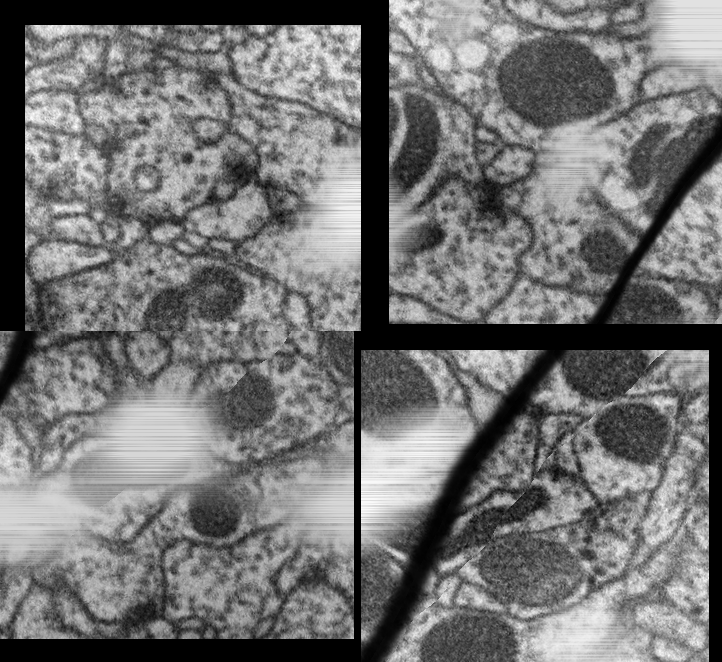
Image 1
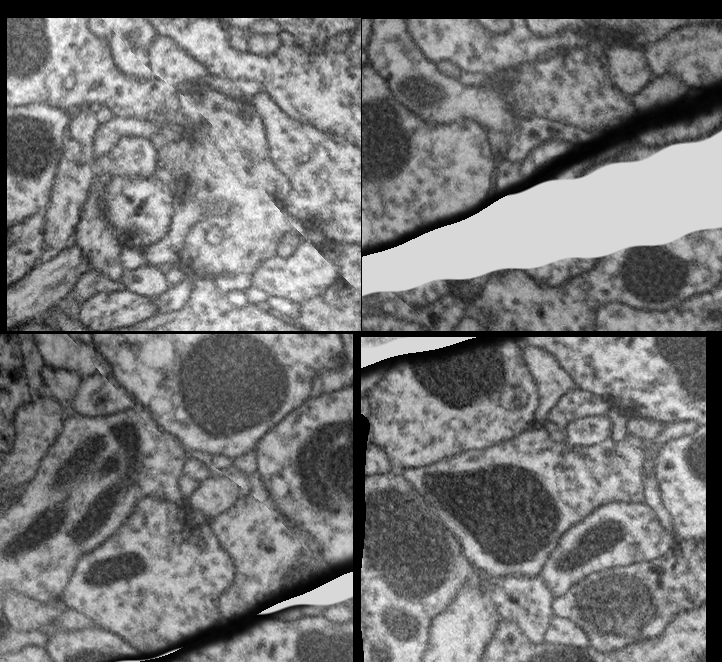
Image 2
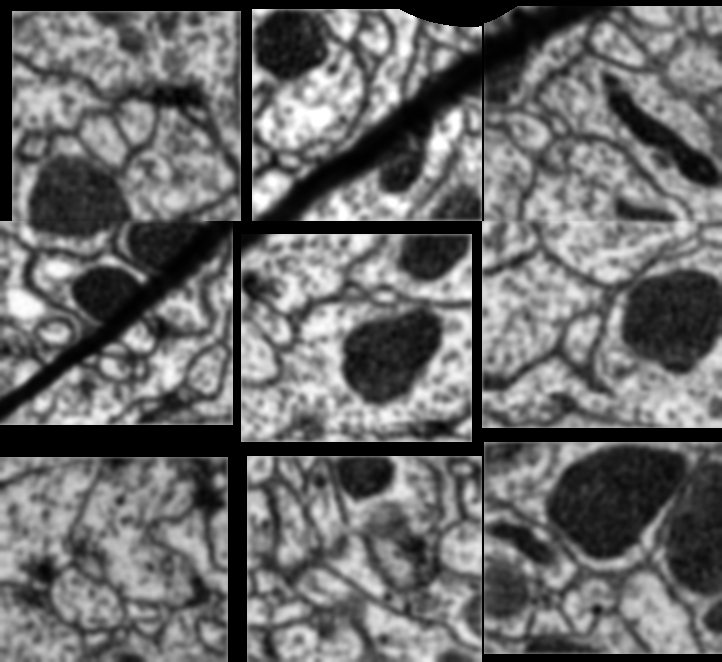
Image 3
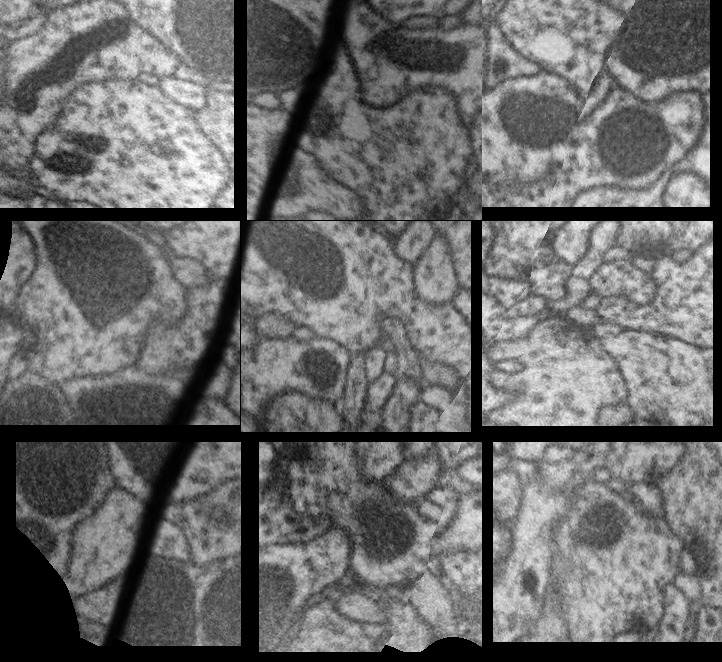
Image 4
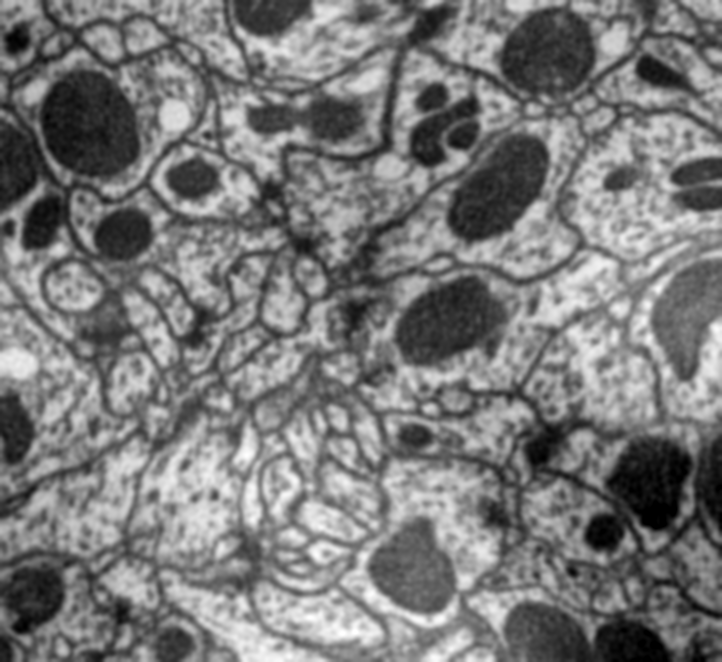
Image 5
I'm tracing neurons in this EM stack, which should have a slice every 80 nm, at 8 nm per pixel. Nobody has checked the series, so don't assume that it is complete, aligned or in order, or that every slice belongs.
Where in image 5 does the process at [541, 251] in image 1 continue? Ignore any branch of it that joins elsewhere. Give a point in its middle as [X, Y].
[498, 207]

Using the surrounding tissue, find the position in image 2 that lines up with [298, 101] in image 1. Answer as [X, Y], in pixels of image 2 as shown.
[338, 138]

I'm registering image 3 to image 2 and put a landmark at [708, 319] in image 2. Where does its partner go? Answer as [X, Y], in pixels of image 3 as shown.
[60, 336]

